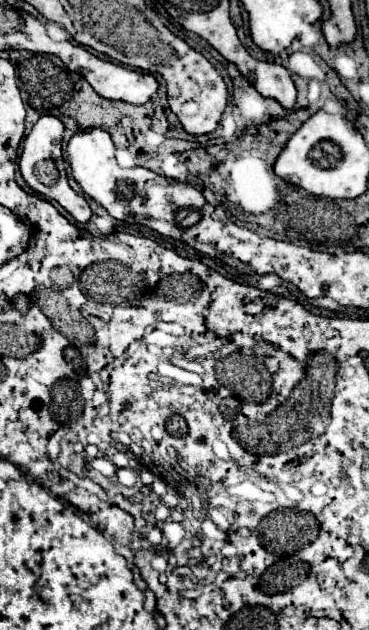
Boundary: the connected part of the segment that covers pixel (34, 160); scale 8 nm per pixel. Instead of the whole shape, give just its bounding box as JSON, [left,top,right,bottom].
[19,115,91,225]

